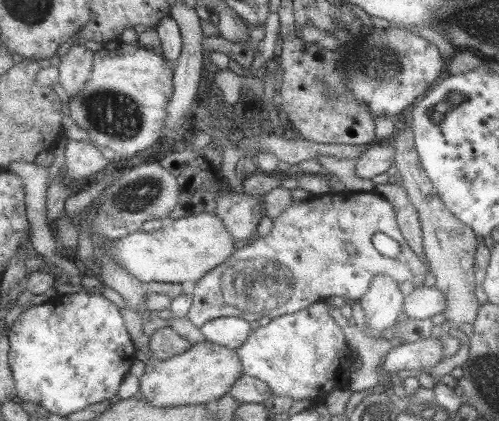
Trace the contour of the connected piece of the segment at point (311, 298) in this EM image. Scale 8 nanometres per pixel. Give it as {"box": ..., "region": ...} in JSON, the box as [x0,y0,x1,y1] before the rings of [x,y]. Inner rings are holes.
{"box":[186,190,430,328],"region":[[[345,190],[312,195],[301,201],[293,200],[277,218],[272,219],[272,224],[270,233],[234,250],[225,262],[205,273],[190,286],[193,302],[186,317],[197,328],[201,328],[209,320],[224,316],[236,316],[248,321],[261,320],[265,316],[272,319],[293,314],[317,301],[331,301],[338,296],[346,300],[359,300],[369,290],[373,276],[379,274],[391,276],[397,283],[411,282],[413,286],[419,287],[424,285],[425,275],[430,272],[430,262],[413,252],[404,239],[396,221],[393,204],[377,192]],[[377,232],[383,232],[399,242],[401,252],[397,254],[397,258],[387,258],[375,248],[372,238]],[[347,242],[353,245],[353,254],[347,254]]]}

